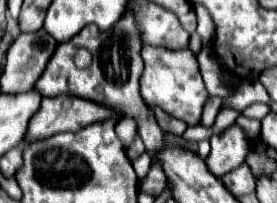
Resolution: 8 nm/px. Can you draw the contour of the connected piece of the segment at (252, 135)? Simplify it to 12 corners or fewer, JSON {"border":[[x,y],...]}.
{"border":[[240,116],[236,120],[252,141],[259,136],[260,121]]}

